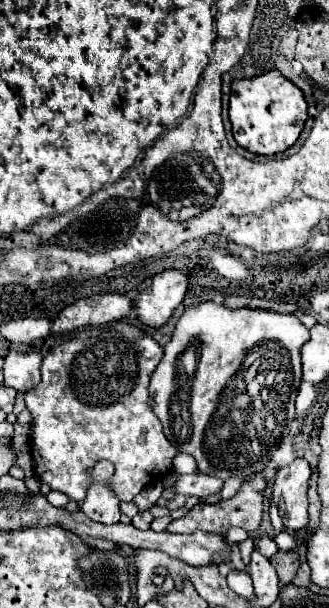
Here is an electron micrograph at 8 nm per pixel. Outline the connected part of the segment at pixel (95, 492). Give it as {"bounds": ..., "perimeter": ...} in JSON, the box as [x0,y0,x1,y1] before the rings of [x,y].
{"bounds":[81,460,121,524],"perimeter":[[[99,460],[89,472],[91,486],[87,488],[87,496],[81,504],[81,512],[101,524],[115,524],[121,518],[117,494],[111,490],[113,472],[115,470],[109,460]]]}

